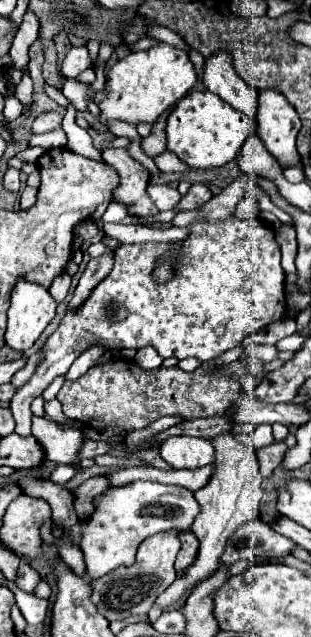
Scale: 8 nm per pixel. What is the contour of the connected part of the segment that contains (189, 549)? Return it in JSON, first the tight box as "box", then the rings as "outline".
{"box":[174,530,198,570],"outline":[[[192,530],[180,532],[178,538],[180,538],[180,542],[182,542],[182,548],[180,548],[180,552],[178,552],[178,558],[176,558],[174,568],[176,568],[176,570],[186,570],[186,568],[192,564],[192,560],[196,558],[198,540],[196,540],[196,536],[194,536]]]}

